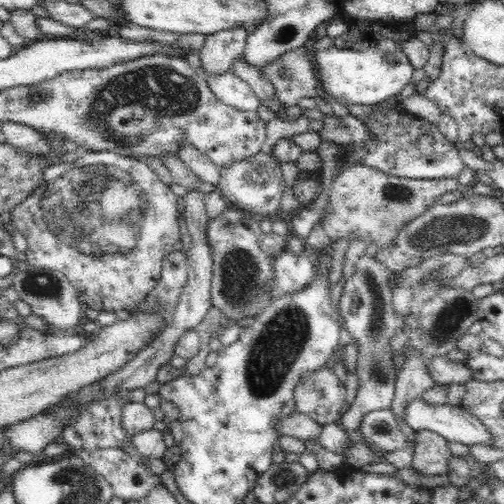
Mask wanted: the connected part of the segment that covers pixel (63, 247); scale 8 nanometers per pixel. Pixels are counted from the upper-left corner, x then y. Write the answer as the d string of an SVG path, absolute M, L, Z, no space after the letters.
M89 151L77 160L54 164L44 174L44 184L11 210L11 221L27 240L28 264L64 273L85 307L94 310L127 310L160 282L164 257L180 240L178 217L181 198L139 158L116 152Z

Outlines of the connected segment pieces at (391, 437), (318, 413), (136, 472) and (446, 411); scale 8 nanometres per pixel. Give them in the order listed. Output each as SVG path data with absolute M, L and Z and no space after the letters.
M384 408L364 414L359 426L363 439L376 443L381 449L393 451L408 446L408 437L402 433L402 427L398 423L391 408Z
M332 366L312 375L307 375L295 391L297 412L323 425L336 422L345 411L345 399L347 395L345 387L335 376Z
M106 448L96 452L78 450L76 456L110 482L114 496L127 501L141 501L162 484L160 476L151 473L144 464L132 460L130 453L119 448Z
M420 395L412 398L404 411L403 424L416 433L429 430L442 435L446 441L458 441L465 445L479 442L491 446L492 437L487 428L458 405L431 404Z

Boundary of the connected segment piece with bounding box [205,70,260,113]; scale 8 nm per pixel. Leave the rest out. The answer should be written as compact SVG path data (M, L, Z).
M234 70L224 72L222 76L205 76L212 92L226 105L242 112L256 112L260 108L259 98Z

